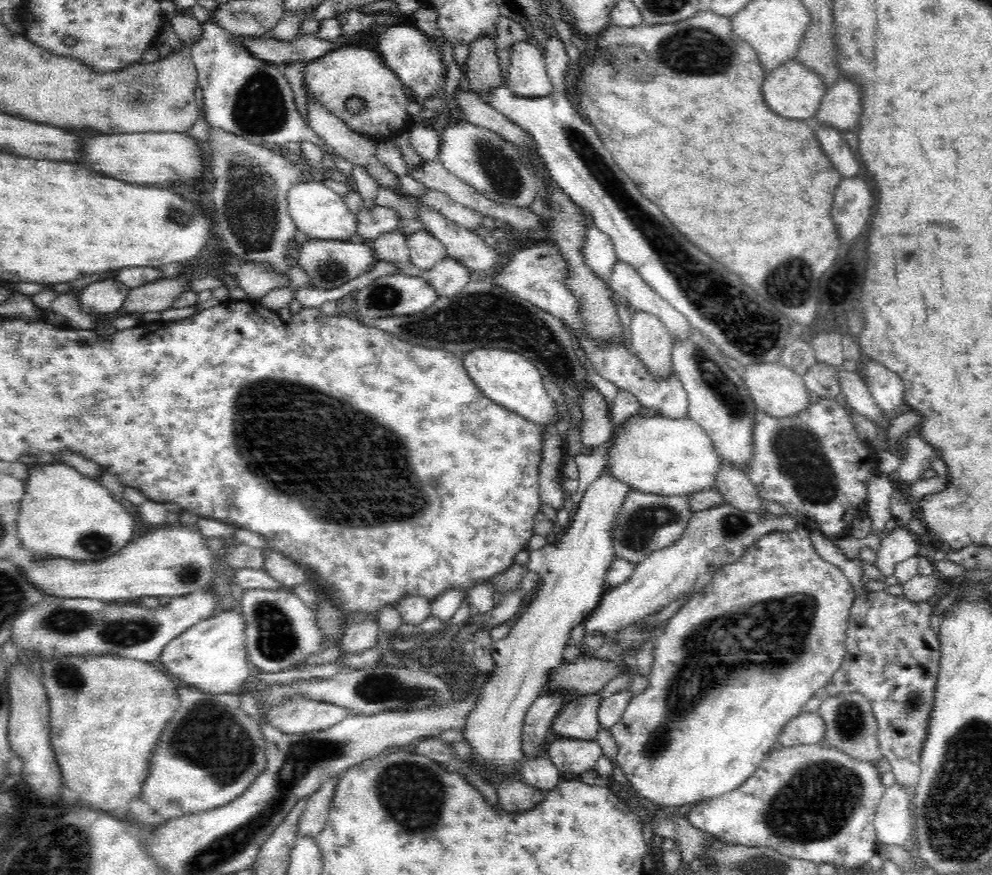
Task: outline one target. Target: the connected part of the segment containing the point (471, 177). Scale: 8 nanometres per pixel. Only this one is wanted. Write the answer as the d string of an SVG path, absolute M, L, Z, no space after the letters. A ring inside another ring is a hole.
M461 117L444 125L444 130L440 134L441 146L438 158L462 182L500 204L529 208L530 203L534 202L540 184L539 176L530 165L530 159L518 146L500 137L497 132L469 124Z

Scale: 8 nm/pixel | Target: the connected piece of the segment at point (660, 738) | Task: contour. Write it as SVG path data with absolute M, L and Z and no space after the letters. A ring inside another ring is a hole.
M800 524L792 531L774 531L764 535L757 544L746 550L746 554L738 562L723 566L714 572L712 580L699 593L693 594L678 613L656 633L653 646L654 659L648 676L648 686L642 694L632 697L621 721L610 729L618 747L616 769L622 770L618 776L626 781L629 788L641 800L644 800L646 805L656 809L676 809L684 804L694 806L739 787L754 774L754 771L758 770L758 766L762 764L762 760L766 759L766 755L771 751L774 742L778 741L786 724L801 713L805 704L814 696L814 692L824 690L834 673L840 668L846 656L850 608L857 594L842 570L820 557L812 545L810 531ZM724 650L736 650L739 654L738 658L730 660L730 664L722 664L722 676L714 676L716 672L714 660L720 658L720 652Z

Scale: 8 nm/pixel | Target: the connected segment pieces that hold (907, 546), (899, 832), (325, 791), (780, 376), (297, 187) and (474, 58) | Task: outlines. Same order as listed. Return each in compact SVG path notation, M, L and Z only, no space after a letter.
M896 527L881 541L880 550L871 556L872 562L885 576L892 576L896 565L912 556L917 556L919 538L908 528Z
M896 782L886 789L873 822L879 843L903 847L912 838L914 824L911 798L908 789Z
M332 776L325 780L320 788L309 796L306 808L300 815L297 824L297 838L300 836L317 837L322 832L327 821L329 808L334 798L338 776Z
M779 362L751 364L742 368L741 374L751 399L760 413L784 418L797 415L809 407L809 390L804 384L802 375L782 366Z
M306 181L303 183L296 183L287 194L289 201L289 213L293 218L294 224L298 229L304 231L310 239L320 240L348 240L354 233L356 234L358 219L356 215L350 211L342 196L327 188L322 182Z
M481 37L470 45L463 73L468 77L468 88L474 93L490 92L505 82L496 55L498 48L498 39L494 37Z

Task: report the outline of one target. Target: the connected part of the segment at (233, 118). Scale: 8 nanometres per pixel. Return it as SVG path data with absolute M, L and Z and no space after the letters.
M208 21L202 24L200 40L191 45L191 55L198 70L197 86L202 88L207 124L268 148L308 140L336 160L334 150L316 135L297 109L292 87L285 79L283 69L254 58L244 49L242 38L236 38Z

